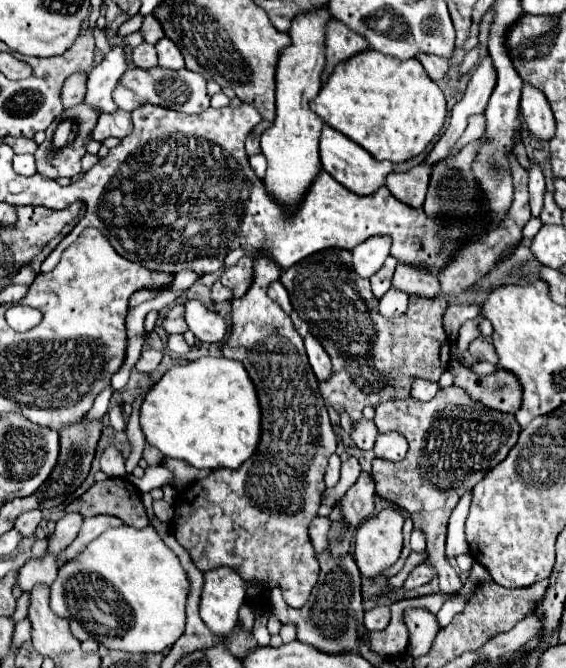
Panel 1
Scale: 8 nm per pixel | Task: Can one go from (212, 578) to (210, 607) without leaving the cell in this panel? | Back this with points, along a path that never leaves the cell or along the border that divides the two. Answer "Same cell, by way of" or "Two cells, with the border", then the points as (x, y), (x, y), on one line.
Same cell, by way of (206, 593)

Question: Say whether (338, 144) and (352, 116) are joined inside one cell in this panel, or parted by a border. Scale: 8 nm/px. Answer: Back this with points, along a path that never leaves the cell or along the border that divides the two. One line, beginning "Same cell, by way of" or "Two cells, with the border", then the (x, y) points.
Two cells, with the border (324, 125), (330, 126), (333, 130), (344, 134), (349, 140), (361, 146), (362, 149), (367, 150), (376, 161), (394, 163)

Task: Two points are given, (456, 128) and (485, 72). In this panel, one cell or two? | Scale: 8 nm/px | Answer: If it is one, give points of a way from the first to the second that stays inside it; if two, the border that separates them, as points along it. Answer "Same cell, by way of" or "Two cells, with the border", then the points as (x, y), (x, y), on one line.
Same cell, by way of (472, 101)

